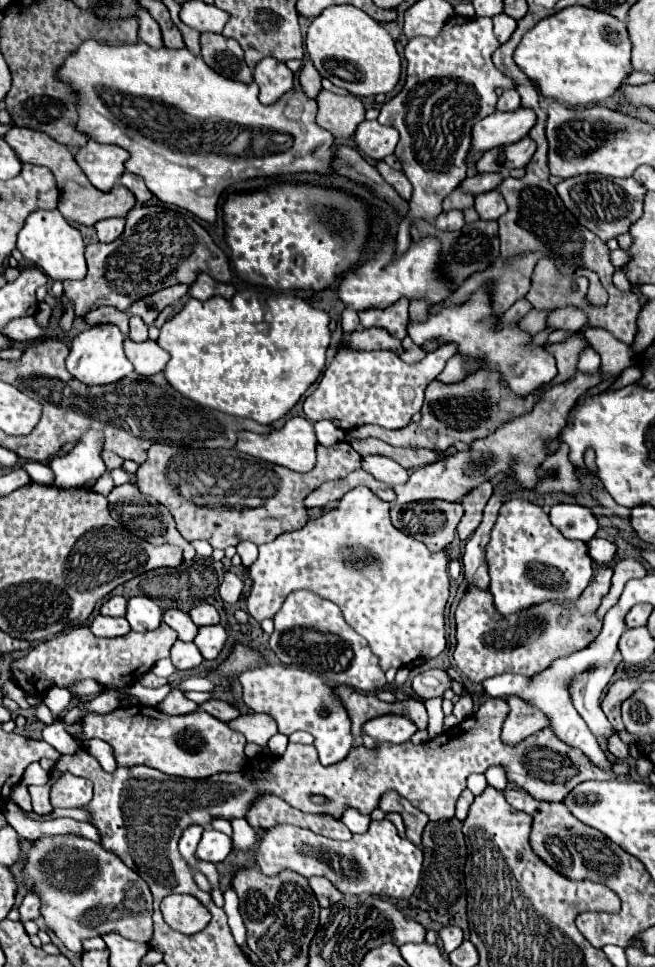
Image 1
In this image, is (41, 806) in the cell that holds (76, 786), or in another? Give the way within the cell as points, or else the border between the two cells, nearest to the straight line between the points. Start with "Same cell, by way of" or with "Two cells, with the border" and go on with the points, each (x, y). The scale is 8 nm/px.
Two cells, with the border (55, 808), (52, 805), (50, 795), (53, 784), (57, 780)

